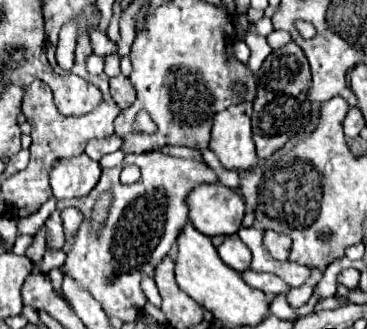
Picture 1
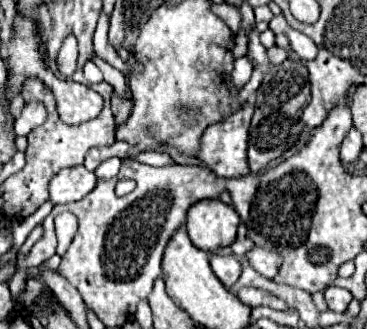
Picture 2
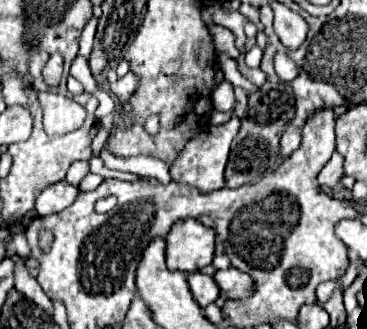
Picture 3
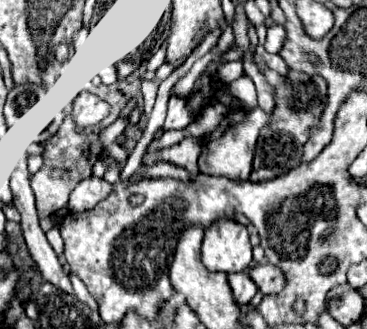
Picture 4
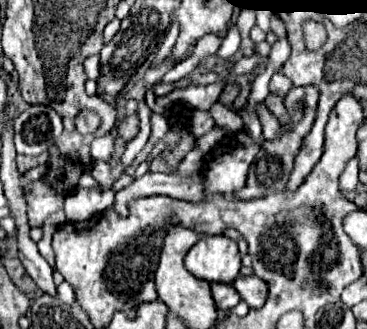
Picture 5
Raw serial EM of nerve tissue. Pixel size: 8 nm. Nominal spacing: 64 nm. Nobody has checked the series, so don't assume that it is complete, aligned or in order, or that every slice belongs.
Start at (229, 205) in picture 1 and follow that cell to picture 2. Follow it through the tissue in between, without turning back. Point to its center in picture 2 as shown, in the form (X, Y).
(211, 224)

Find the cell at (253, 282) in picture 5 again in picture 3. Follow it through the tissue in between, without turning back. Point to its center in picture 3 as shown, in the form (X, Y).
(235, 284)

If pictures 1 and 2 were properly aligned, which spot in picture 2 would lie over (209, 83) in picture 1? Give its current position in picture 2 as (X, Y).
(209, 95)

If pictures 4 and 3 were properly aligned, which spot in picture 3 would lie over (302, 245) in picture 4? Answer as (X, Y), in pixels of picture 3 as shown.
(270, 256)

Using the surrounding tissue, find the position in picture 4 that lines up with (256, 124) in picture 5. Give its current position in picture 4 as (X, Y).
(256, 106)

